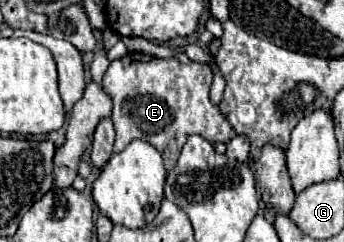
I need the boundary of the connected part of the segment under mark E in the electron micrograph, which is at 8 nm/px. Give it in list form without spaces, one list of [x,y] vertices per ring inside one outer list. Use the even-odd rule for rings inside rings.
[[[128,52],[124,58],[112,60],[104,74],[102,88],[110,94],[110,98],[114,102],[114,110],[112,110],[112,122],[114,122],[114,130],[116,130],[114,152],[116,154],[122,152],[124,146],[130,144],[130,140],[140,138],[160,150],[160,154],[164,156],[164,166],[166,166],[166,170],[170,170],[170,168],[174,168],[174,164],[180,156],[180,150],[186,144],[186,138],[192,134],[200,134],[202,138],[206,138],[212,144],[232,140],[236,136],[236,132],[232,130],[230,122],[220,112],[220,108],[210,100],[210,84],[212,84],[212,70],[208,64],[198,64],[198,62],[180,64],[178,60],[162,60],[162,58],[144,54],[144,52]]]

